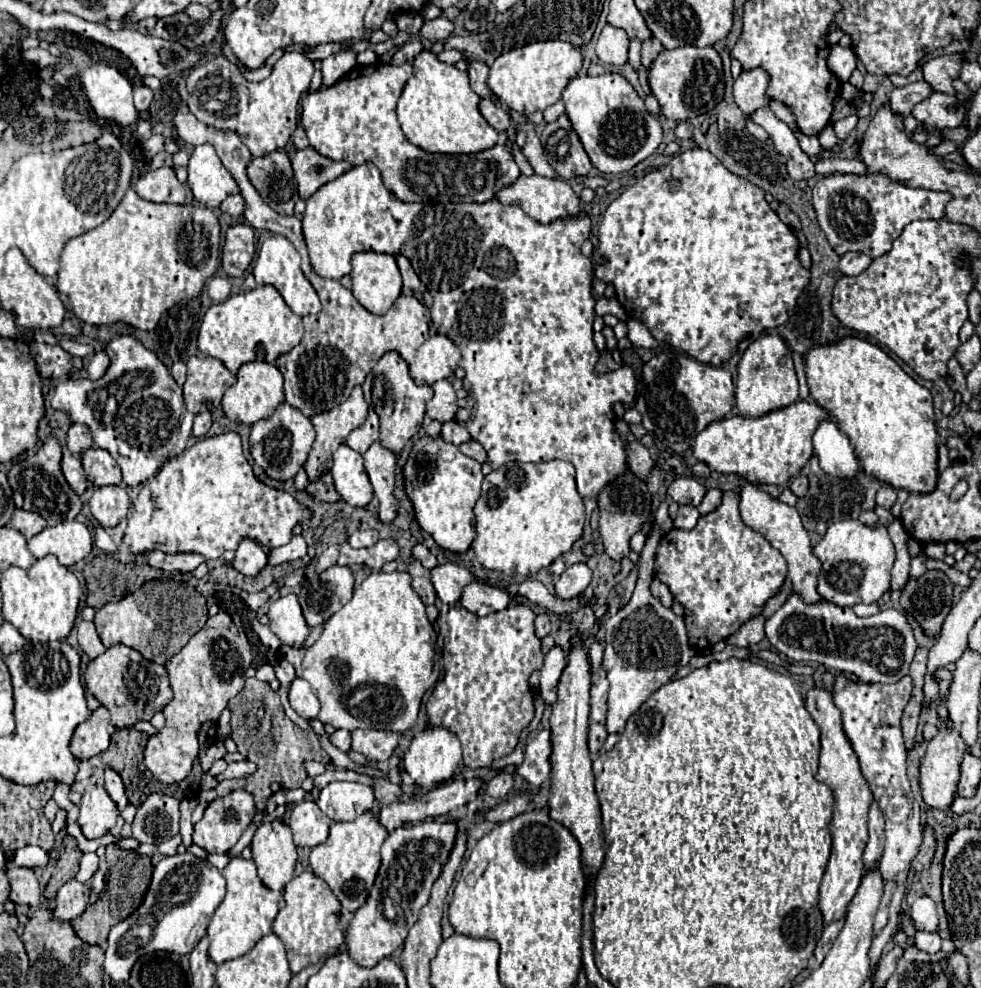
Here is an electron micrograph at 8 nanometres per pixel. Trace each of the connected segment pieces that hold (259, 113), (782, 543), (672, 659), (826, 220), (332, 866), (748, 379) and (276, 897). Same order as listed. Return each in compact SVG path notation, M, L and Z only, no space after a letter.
M285 53L273 65L271 75L267 79L259 81L259 83L247 81L237 65L229 63L223 55L215 55L205 65L193 67L189 71L189 77L187 77L187 91L189 91L187 107L205 125L211 125L211 127L217 127L217 129L223 129L223 131L235 131L255 157L263 157L263 155L267 155L271 151L287 147L287 143L291 139L291 133L297 127L299 99L301 99L303 93L309 91L311 77L313 77L313 63L303 53Z
M747 483L741 489L741 505L739 505L741 517L745 521L745 525L749 525L751 529L759 531L765 535L765 539L781 551L781 555L787 561L787 577L793 583L793 591L797 595L801 595L801 599L805 603L819 603L823 597L817 591L817 579L819 579L819 571L821 571L821 561L813 555L813 547L811 547L811 539L801 523L801 517L797 513L795 507L789 507L777 499L773 499L769 493L759 491L755 485Z
M651 529L647 543L639 555L639 581L631 601L619 609L605 623L605 655L603 669L607 671L609 681L609 701L607 701L607 733L619 733L627 719L649 699L653 691L665 685L677 669L685 667L695 655L695 649L689 645L683 617L677 617L671 609L663 607L649 591L653 581L655 551L663 531Z
M881 173L859 175L827 175L813 187L813 207L827 241L837 255L861 251L873 259L887 253L891 243L901 235L903 227L921 219L941 219L951 195L931 189L913 189L901 181L893 181Z
M365 811L361 817L357 817L351 823L333 823L327 841L311 849L309 863L313 873L327 881L333 895L339 899L339 903L345 909L357 911L367 901L367 895L373 887L375 875L381 865L379 849L387 839L387 835L389 833L377 821L377 815L373 811Z
M777 333L761 335L747 347L737 365L737 385L735 385L737 407L743 415L759 417L773 409L787 407L799 399L799 385L791 355L793 355L791 347Z
M243 857L231 859L221 873L223 873L223 877L227 881L227 893L225 893L223 903L217 907L209 927L207 927L207 935L211 939L209 957L217 965L223 963L223 961L229 961L229 959L245 955L249 949L253 949L253 945L261 937L269 935L271 933L271 925L275 921L275 915L285 905L283 891L273 891L273 889L265 887L263 881L259 879L257 867L255 867L255 863L251 859L243 859Z

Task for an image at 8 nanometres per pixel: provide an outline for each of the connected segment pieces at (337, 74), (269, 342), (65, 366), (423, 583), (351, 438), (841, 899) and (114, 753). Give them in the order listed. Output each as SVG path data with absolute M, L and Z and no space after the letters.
M349 47L341 49L339 53L333 53L323 59L321 73L323 73L323 85L335 85L347 71L351 71L357 65L357 53Z
M257 285L253 291L231 295L223 303L207 309L199 327L199 351L207 357L221 359L231 373L237 373L237 369L249 361L273 363L279 355L299 345L303 337L302 320L303 317L287 307L273 285Z
M35 343L35 363L41 377L63 377L71 371L71 355L59 345Z
M411 561L407 567L407 573L413 577L413 589L423 599L425 605L433 605L435 601L435 587L431 583L431 573L425 569L419 561Z
M369 409L367 421L365 421L361 427L357 427L357 429L353 429L353 431L349 433L349 435L345 437L345 443L347 443L353 451L357 451L357 453L365 453L367 447L369 447L375 439L379 439L379 417L377 417L377 413L375 413L373 409Z
M825 687L809 689L805 697L805 707L821 729L821 755L819 755L819 771L815 779L829 785L835 797L833 819L831 819L831 837L833 837L831 857L829 857L829 863L819 887L819 893L821 893L819 909L823 913L825 923L831 923L845 915L847 905L857 893L857 887L865 873L861 855L867 845L867 811L869 811L869 805L873 803L873 793L869 791L869 785L859 769L859 759L843 731L841 711L835 707L831 691Z
M117 729L111 735L111 745L103 753L107 767L115 769L127 789L127 797L133 805L139 805L145 799L145 787L151 781L151 773L143 773L143 749L149 735L131 729Z

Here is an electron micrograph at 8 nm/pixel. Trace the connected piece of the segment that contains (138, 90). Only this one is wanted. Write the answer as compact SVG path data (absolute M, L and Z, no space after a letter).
M147 85L135 87L135 107L137 107L137 111L147 111L153 98L154 93Z

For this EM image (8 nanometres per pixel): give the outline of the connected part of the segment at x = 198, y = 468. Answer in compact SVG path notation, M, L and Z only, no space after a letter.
M229 431L197 439L181 455L169 459L155 477L141 485L139 497L127 517L123 543L127 543L135 555L141 555L147 549L159 549L165 553L199 553L205 559L219 559L223 551L235 551L243 539L253 539L269 549L281 547L293 537L293 527L309 517L311 509L299 503L291 493L267 487L255 477L247 457L243 455L241 437Z

